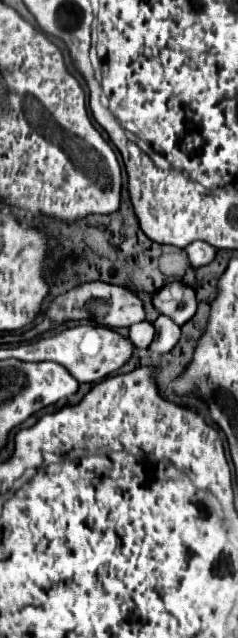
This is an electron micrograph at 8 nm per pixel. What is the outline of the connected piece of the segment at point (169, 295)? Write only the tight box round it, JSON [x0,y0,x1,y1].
[152,282,196,326]

